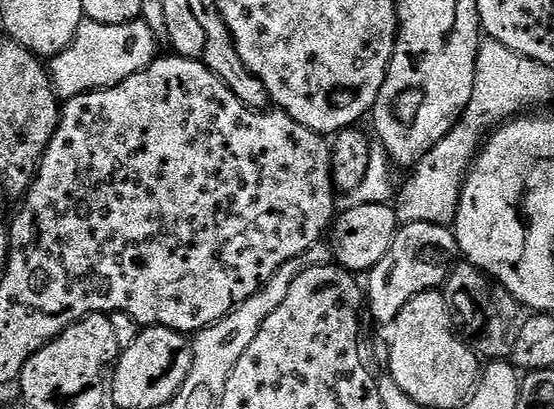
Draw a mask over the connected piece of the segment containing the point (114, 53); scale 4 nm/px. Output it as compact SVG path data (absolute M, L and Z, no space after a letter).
M141 18L130 20L126 24L101 24L95 20L86 20L78 27L78 33L73 42L59 56L49 61L50 83L63 101L71 100L73 96L79 96L85 92L97 92L100 88L113 88L132 74L147 68L156 59L154 47L156 47L156 41L152 30L148 30L148 26Z

